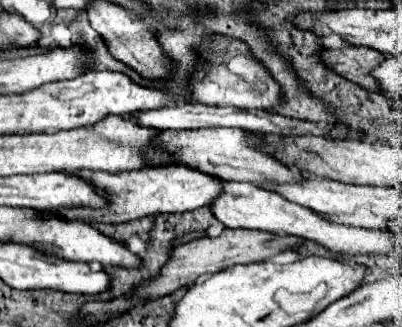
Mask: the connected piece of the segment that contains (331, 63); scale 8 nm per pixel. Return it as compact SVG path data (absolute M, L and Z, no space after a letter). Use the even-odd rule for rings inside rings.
M344 46L340 50L324 48L320 50L320 60L338 76L344 76L346 80L352 80L354 84L360 84L362 88L368 88L372 92L378 90L378 84L376 80L372 80L370 70L384 60L380 52L356 46Z

